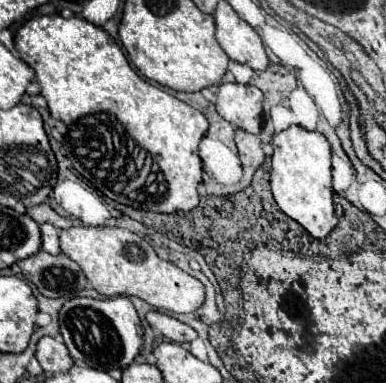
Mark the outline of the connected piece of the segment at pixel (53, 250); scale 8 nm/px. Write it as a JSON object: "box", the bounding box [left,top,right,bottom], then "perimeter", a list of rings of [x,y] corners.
{"box":[41,223,59,255],"perimeter":[[[51,223],[41,225],[41,237],[43,237],[43,249],[51,255],[59,255],[59,229],[55,229]]]}

